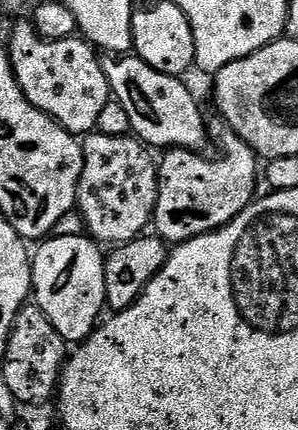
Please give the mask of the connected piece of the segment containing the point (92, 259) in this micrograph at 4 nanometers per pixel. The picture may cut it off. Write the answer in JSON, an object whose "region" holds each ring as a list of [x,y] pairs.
{"region":[[[87,234],[78,237],[52,235],[37,247],[40,248],[31,256],[35,306],[46,313],[50,325],[62,333],[65,343],[79,345],[89,339],[101,322],[100,314],[106,311],[105,252],[100,252],[103,251],[101,244]]]}

